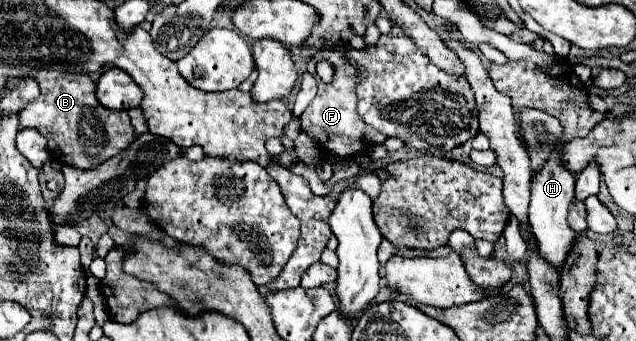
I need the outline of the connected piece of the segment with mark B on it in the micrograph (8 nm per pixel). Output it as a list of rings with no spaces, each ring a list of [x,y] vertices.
[[[40,71],[36,81],[42,89],[40,97],[28,103],[20,113],[20,127],[34,127],[48,139],[48,151],[54,161],[80,169],[94,169],[102,161],[114,157],[134,139],[134,127],[128,111],[104,109],[96,101],[96,83],[88,73]]]

